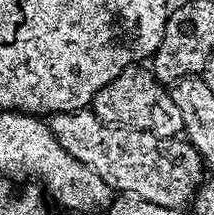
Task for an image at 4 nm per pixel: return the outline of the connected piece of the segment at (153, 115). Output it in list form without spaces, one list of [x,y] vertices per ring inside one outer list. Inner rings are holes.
[[[136,64],[125,68],[116,78],[109,80],[109,84],[105,84],[105,88],[101,88],[101,92],[97,92],[97,96],[91,101],[90,109],[94,110],[96,116],[107,123],[108,126],[116,128],[126,128],[128,130],[150,130],[159,138],[174,138],[177,130],[173,127],[182,127],[181,111],[177,108],[171,99],[171,91],[162,82],[155,79],[154,73],[150,69],[146,70],[146,65]]]

